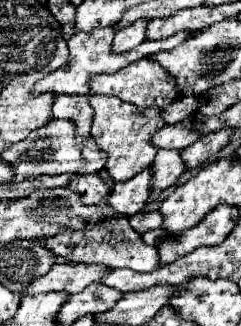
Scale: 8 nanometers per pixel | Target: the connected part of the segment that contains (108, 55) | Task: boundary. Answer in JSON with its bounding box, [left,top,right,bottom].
[34,26,190,94]

